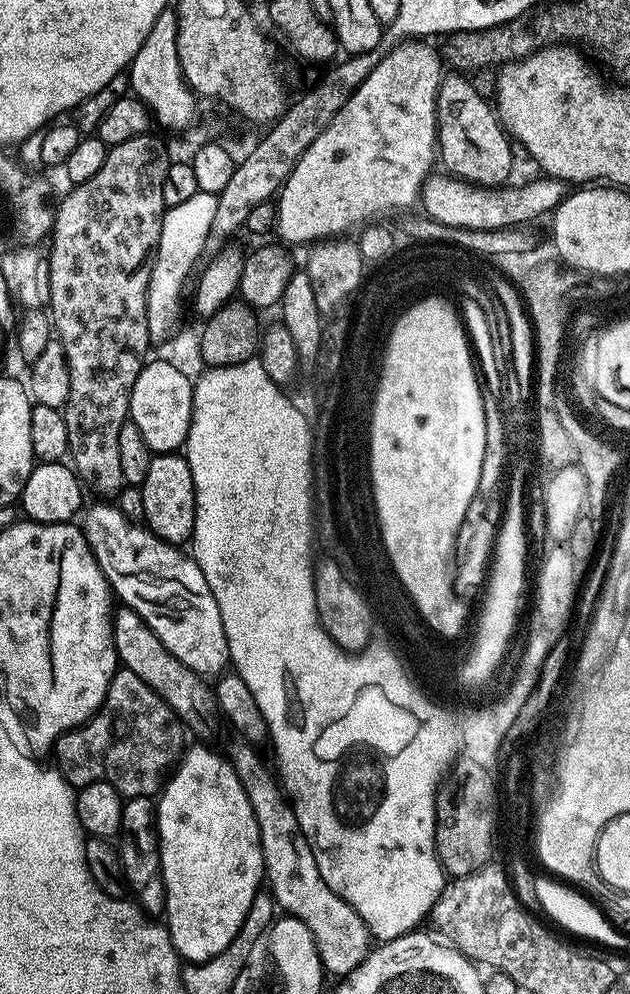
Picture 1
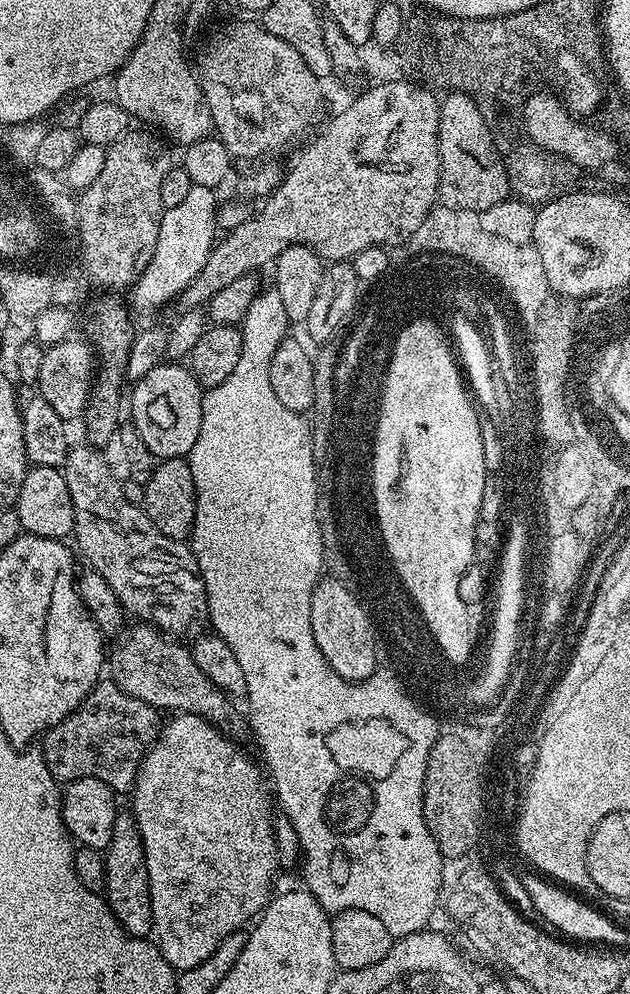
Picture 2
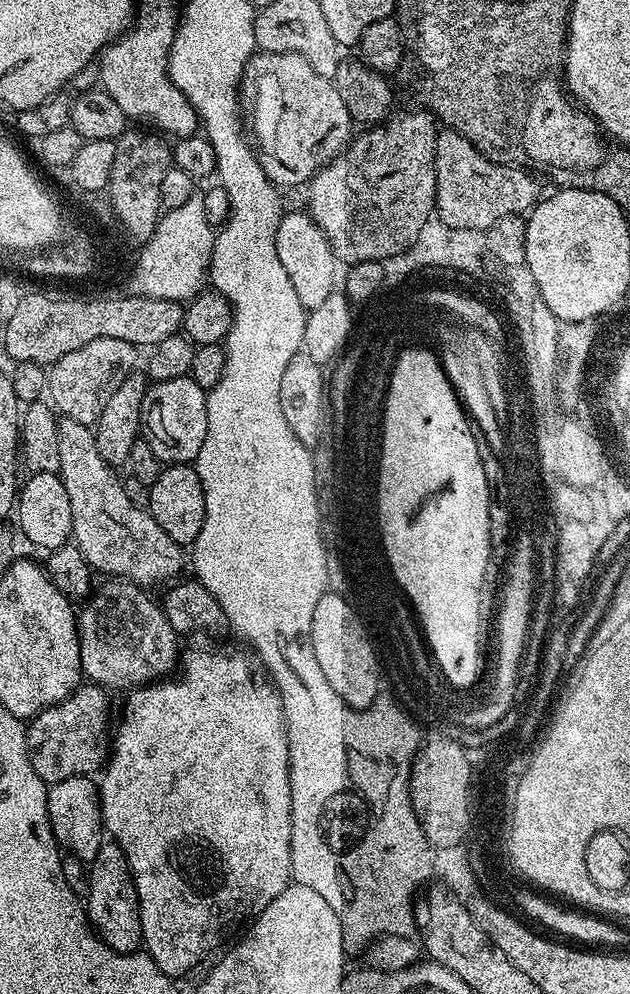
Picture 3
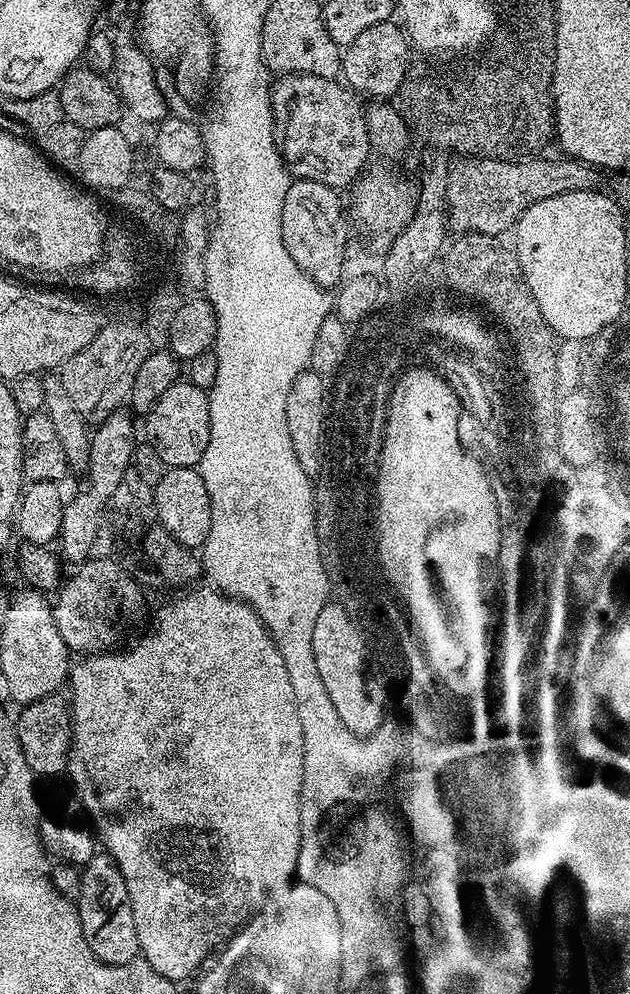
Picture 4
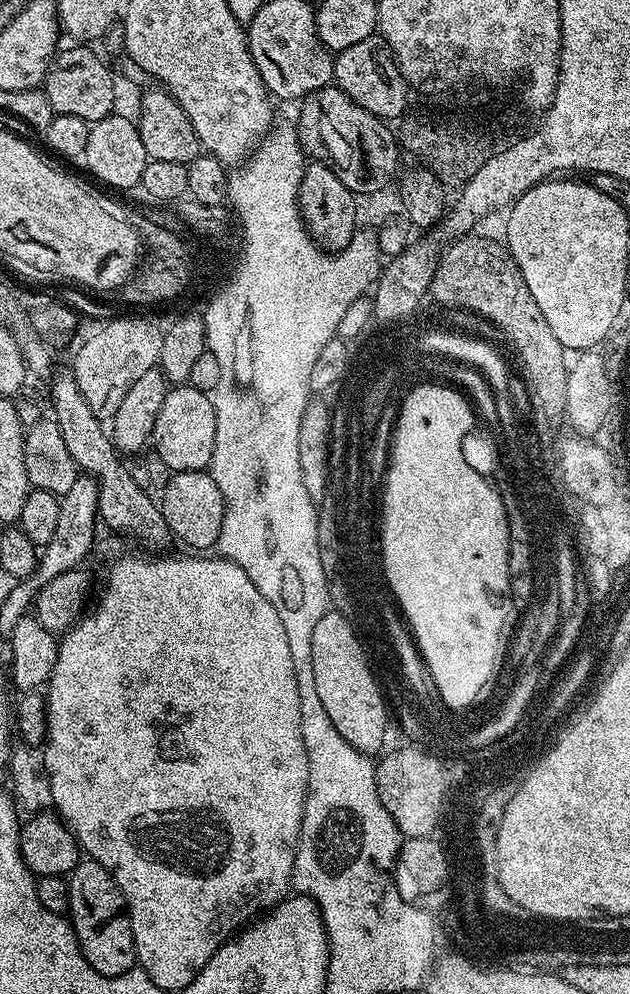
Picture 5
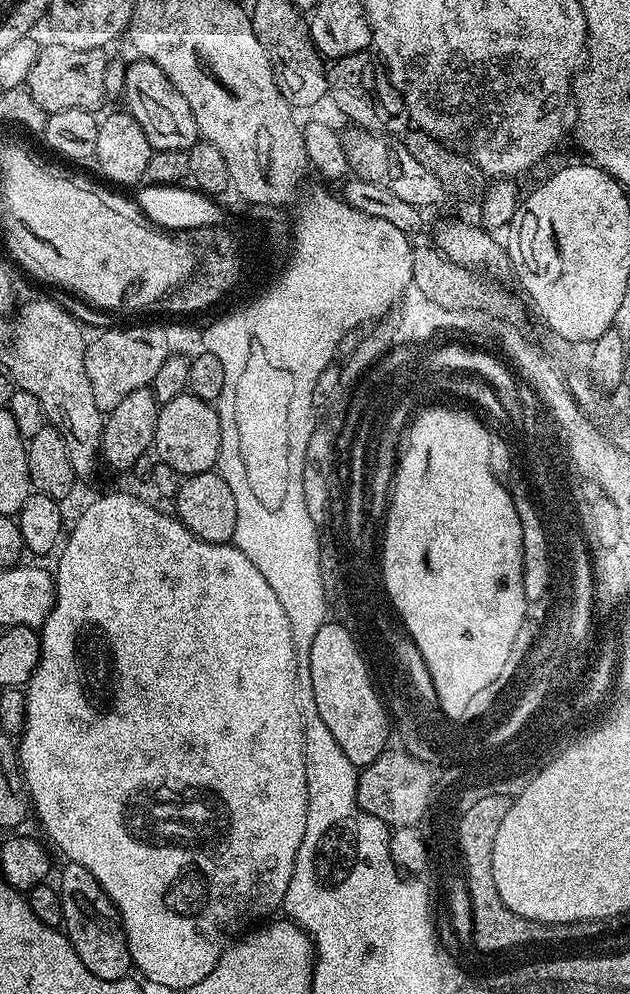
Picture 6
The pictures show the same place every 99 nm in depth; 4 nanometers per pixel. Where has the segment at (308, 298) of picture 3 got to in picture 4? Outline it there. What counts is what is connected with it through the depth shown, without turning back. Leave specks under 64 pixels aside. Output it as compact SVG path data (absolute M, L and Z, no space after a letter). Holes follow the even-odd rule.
M293 179L282 202L280 221L286 254L290 254L296 265L325 290L335 289L340 284L344 275L344 252L349 245L350 226L346 219L346 204L340 201L340 196L337 189L317 180Z

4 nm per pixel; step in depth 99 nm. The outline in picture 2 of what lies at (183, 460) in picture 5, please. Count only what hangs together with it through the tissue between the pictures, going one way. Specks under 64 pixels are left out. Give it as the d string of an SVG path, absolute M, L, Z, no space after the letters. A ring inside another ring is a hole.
M180 362L160 363L141 380L135 381L130 396L131 392L130 422L136 427L148 449L160 460L187 457L194 442L198 442L198 434L202 430L202 402L205 393L205 389L192 377L191 371Z

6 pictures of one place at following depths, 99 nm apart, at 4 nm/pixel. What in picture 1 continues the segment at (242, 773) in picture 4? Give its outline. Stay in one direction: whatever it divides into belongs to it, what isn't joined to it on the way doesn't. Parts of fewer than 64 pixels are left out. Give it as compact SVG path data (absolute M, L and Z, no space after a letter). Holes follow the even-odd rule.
M191 748L181 755L174 771L165 779L154 811L156 835L160 842L158 879L164 885L162 916L176 955L181 961L201 964L222 954L222 950L234 942L266 879L258 822L251 809L250 798L230 760L208 748Z

